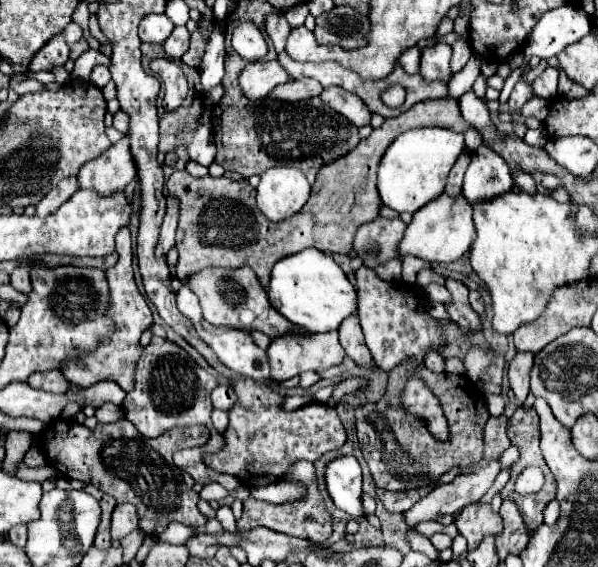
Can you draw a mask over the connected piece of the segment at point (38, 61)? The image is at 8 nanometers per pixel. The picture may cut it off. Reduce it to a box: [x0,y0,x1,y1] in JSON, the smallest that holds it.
[29,35,69,73]

